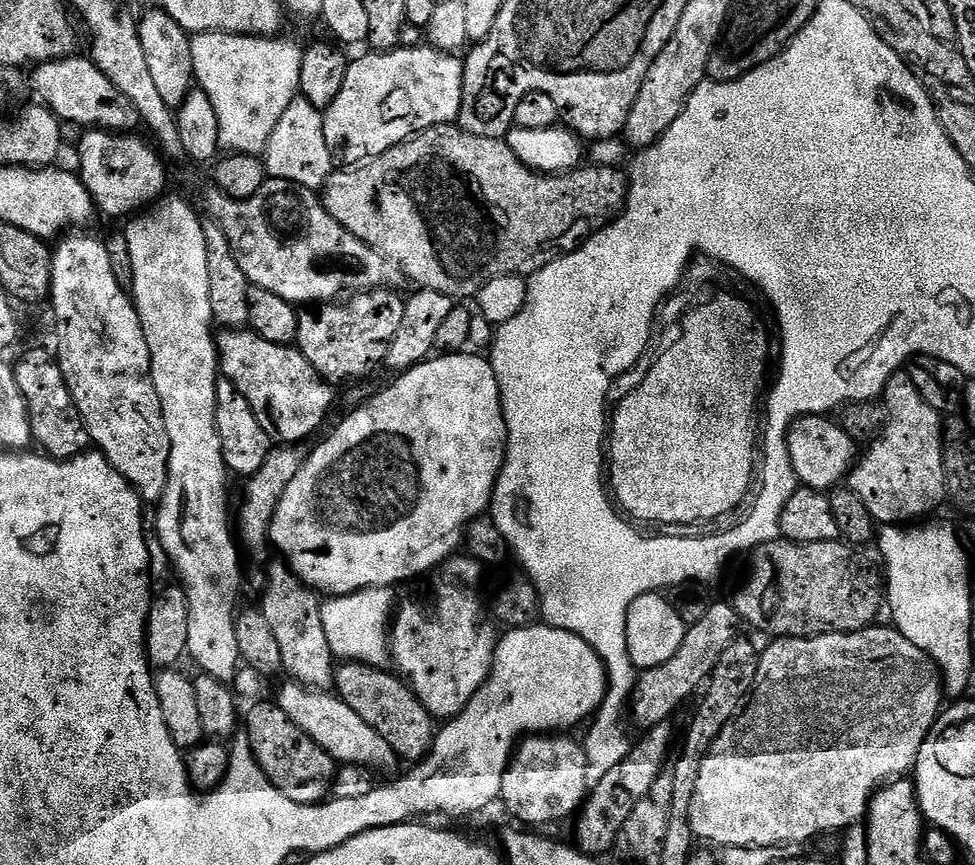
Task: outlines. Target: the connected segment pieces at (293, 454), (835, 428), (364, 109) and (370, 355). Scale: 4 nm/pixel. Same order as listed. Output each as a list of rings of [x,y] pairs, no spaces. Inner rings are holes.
[[[303,444],[281,445],[273,447],[262,464],[260,470],[256,471],[252,477],[247,479],[244,502],[240,510],[240,518],[236,521],[236,532],[242,552],[245,557],[248,556],[256,564],[261,566],[269,563],[270,557],[270,533],[274,514],[276,513],[278,502],[281,501],[282,494],[285,493],[286,487],[294,480],[295,474],[304,465],[308,459],[309,447]]]
[[[827,415],[799,416],[788,427],[788,453],[792,473],[803,487],[831,490],[851,472],[858,459],[858,445],[847,436],[835,419]]]
[[[397,46],[390,52],[367,54],[361,60],[353,59],[346,70],[346,82],[342,91],[334,98],[332,105],[323,113],[326,146],[337,161],[344,166],[359,166],[373,160],[375,156],[386,154],[394,146],[418,132],[439,124],[451,124],[460,115],[462,106],[462,82],[464,66],[456,54],[440,52],[431,46],[424,48],[404,48]]]
[[[382,287],[353,295],[344,303],[337,306],[328,302],[315,310],[301,311],[296,335],[296,344],[306,362],[314,366],[314,370],[323,380],[336,386],[343,380],[368,376],[379,364],[383,365],[387,361],[388,346],[398,334],[398,326],[402,326],[406,300],[396,290]]]

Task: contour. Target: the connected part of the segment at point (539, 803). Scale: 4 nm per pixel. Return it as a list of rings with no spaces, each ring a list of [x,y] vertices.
[[[533,734],[520,741],[508,763],[500,791],[500,800],[516,819],[513,821],[524,826],[552,824],[571,817],[583,805],[590,791],[588,759],[583,743],[575,744],[568,738],[564,734]]]

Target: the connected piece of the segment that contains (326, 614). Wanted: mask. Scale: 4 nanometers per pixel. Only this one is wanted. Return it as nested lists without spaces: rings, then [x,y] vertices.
[[[364,588],[360,592],[351,592],[349,596],[328,598],[320,605],[322,627],[326,630],[326,642],[330,642],[333,657],[344,662],[384,666],[390,660],[390,621],[394,616],[392,588]]]

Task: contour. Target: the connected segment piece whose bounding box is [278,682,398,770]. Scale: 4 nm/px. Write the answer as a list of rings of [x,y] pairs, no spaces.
[[[287,683],[280,688],[278,703],[281,710],[286,718],[290,718],[290,722],[294,722],[294,726],[298,726],[298,730],[310,734],[310,738],[314,738],[314,742],[318,742],[318,746],[322,746],[322,750],[326,750],[326,754],[330,754],[337,765],[357,764],[377,770],[398,764],[398,757],[394,750],[390,750],[390,742],[386,742],[378,730],[366,726],[366,722],[362,722],[362,718],[358,718],[358,714],[354,714],[354,710],[350,710],[350,706],[346,706],[339,696],[326,690],[306,688],[303,684]]]

